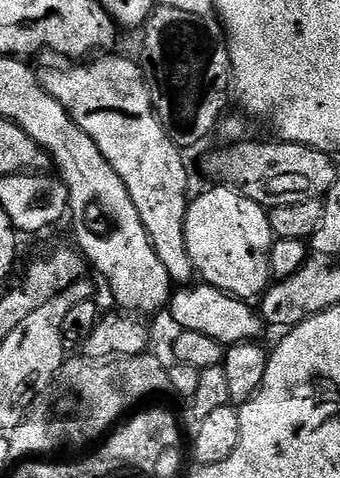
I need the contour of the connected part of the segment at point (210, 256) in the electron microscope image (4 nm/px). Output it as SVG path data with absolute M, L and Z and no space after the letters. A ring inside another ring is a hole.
M232 187L217 188L221 189L209 189L202 197L194 196L189 202L189 210L185 216L185 246L196 276L204 284L214 285L216 289L222 289L232 297L260 298L271 284L269 256L275 238L268 212L265 206L247 199Z

